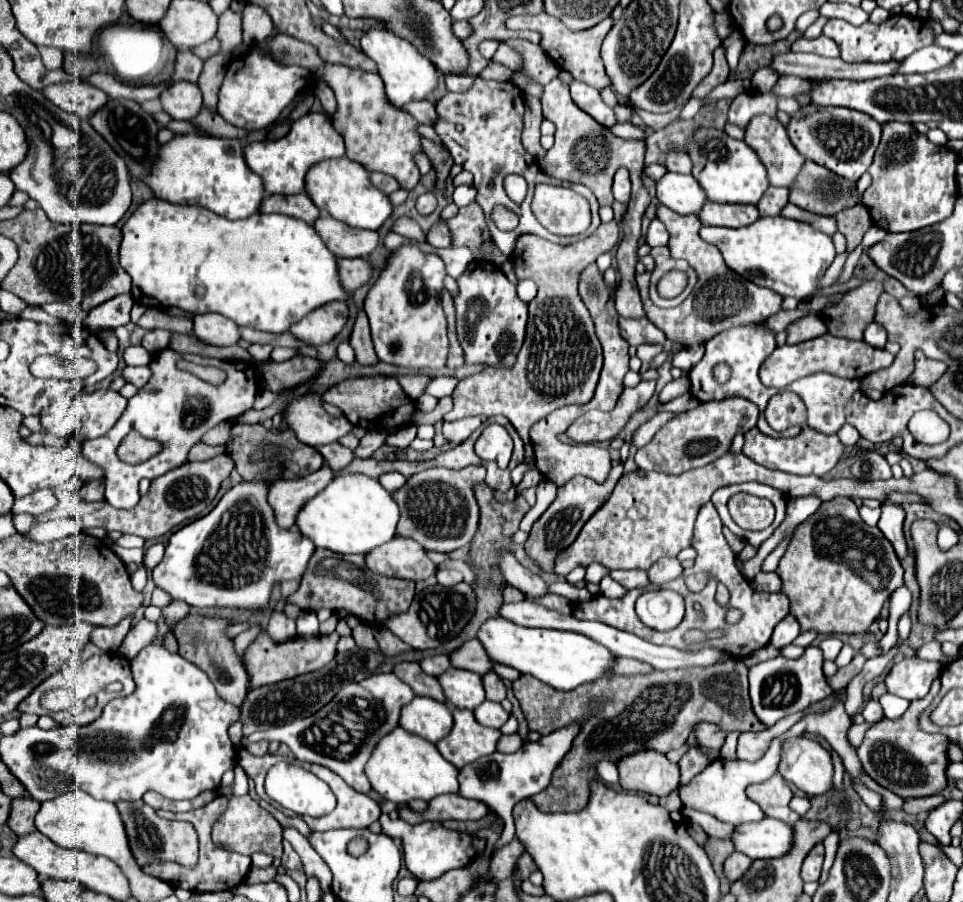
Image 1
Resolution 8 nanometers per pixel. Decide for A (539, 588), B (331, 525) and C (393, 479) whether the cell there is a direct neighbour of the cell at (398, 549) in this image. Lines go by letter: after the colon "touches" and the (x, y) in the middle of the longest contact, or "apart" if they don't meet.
A: apart
B: touches (380, 545)
C: apart

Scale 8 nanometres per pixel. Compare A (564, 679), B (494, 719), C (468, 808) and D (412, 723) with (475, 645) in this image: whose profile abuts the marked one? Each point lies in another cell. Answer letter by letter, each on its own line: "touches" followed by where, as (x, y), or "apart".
A: touches (486, 650)
B: apart
C: apart
D: apart

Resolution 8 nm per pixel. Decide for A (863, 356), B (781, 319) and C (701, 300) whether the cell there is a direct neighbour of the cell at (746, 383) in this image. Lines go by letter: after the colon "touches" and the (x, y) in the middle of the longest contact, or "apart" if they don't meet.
A: touches (759, 376)
B: touches (769, 328)
C: touches (733, 326)

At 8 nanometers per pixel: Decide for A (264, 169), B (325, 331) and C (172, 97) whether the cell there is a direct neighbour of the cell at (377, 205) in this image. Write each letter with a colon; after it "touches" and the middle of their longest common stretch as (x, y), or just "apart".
A: touches (318, 163)
B: apart
C: apart

